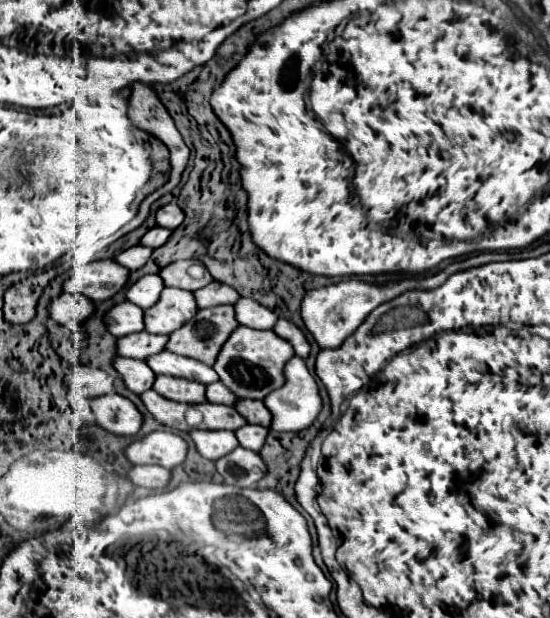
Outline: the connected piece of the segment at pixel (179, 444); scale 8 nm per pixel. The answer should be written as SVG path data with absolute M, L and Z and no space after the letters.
M154 431L126 447L126 457L134 465L162 465L174 469L186 461L188 443L170 431Z

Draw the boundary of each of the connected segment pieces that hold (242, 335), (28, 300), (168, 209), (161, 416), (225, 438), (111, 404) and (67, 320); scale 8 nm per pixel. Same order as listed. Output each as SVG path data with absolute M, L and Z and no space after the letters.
M238 327L226 345L222 347L214 371L220 375L220 381L240 399L266 399L270 391L276 391L284 385L284 365L294 357L294 349L274 331L254 331L250 327Z
M42 279L36 287L38 289L34 289L30 295L20 293L18 285L14 285L6 291L6 295L4 295L4 317L10 323L30 323L36 317L36 305L38 305L38 299L44 291Z
M176 201L164 205L158 213L156 213L156 221L160 227L168 227L168 229L176 229L178 225L182 225L186 219L184 211L178 207Z
M154 389L146 391L140 395L144 405L148 407L148 411L162 423L162 425L168 425L168 427L174 427L174 429L180 429L180 431L186 431L186 421L184 421L184 411L180 407L180 403L176 401L170 401L162 395L158 395Z
M194 429L190 431L196 449L202 457L206 459L220 459L222 455L228 455L230 451L234 451L238 447L238 439L232 431L202 431L202 429Z
M118 393L94 399L92 411L96 415L98 425L114 435L134 437L144 423L144 417L138 407Z
M62 293L58 299L52 301L50 317L60 325L82 323L94 313L94 309L96 309L96 305L94 305L92 299L88 299L84 295Z

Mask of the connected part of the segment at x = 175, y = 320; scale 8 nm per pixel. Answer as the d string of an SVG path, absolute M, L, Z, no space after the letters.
M164 289L158 303L144 311L144 325L148 333L170 335L198 313L194 293L182 289Z

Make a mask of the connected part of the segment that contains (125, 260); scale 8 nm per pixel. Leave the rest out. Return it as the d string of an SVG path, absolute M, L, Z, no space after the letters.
M138 245L138 247L130 247L130 249L122 251L122 253L116 255L114 259L116 259L120 265L128 267L130 271L136 271L136 269L140 269L140 267L146 265L146 261L150 259L152 251L154 251L154 249L150 249L150 247L142 247L142 245Z

